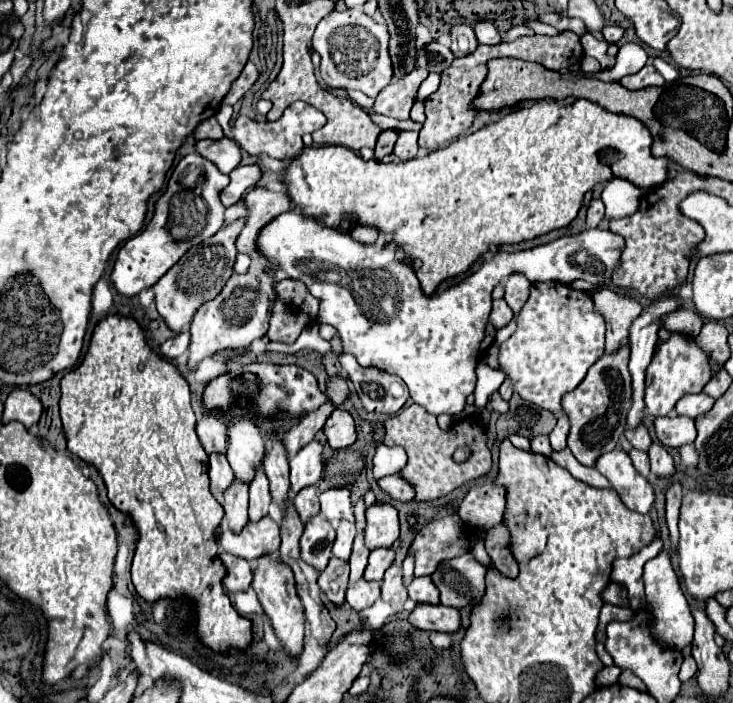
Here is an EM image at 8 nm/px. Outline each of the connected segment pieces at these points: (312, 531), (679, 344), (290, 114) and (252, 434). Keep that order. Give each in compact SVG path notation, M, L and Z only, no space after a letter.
M316 515L306 523L300 537L300 557L316 571L322 571L332 557L332 543L334 527L326 519Z
M672 333L672 339L668 343L660 343L660 347L654 351L652 363L648 365L648 379L646 379L646 407L648 415L668 415L680 397L686 393L700 393L702 387L710 381L712 371L708 365L708 355L696 345L694 339L686 339L680 333Z
M296 101L290 107L286 107L286 111L282 113L282 117L278 121L254 121L248 117L238 117L231 125L232 113L232 106L222 105L214 115L222 127L224 135L232 137L236 143L240 143L240 147L244 147L250 155L268 153L274 159L290 159L290 157L298 155L300 149L304 147L302 135L314 133L326 125L326 117L304 101Z
M234 417L228 427L228 461L238 481L250 485L264 461L264 439L248 417Z

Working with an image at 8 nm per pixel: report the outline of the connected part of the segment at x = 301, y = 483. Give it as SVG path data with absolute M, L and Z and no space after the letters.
M314 439L304 445L298 455L290 459L290 491L296 495L300 489L316 485L322 473L322 445Z

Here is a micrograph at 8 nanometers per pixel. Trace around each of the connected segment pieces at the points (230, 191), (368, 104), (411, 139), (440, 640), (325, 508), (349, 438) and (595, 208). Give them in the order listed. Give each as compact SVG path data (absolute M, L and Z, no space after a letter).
M246 165L246 167L236 167L228 177L230 177L230 183L228 187L220 193L220 201L224 203L224 207L230 207L234 205L236 201L242 199L242 195L252 189L258 179L260 179L260 169L256 165Z
M356 90L347 91L348 97L354 101L357 105L361 106L367 111L372 110L372 106L374 104L374 99L368 97L364 93Z
M398 131L398 141L394 145L394 157L398 161L410 161L418 153L418 133Z
M432 631L430 633L430 641L434 645L434 649L448 649L450 647L450 635L448 633L438 633L438 631Z
M346 487L342 489L328 489L324 493L320 493L320 507L322 507L322 515L328 521L354 521L354 509L352 509L352 501L350 501L350 491Z
M336 409L328 415L328 421L322 431L324 431L326 441L332 449L342 449L356 441L354 419L348 411L342 411L342 409Z
M592 199L588 205L588 213L586 213L586 223L588 227L598 227L604 215L604 205L600 199Z

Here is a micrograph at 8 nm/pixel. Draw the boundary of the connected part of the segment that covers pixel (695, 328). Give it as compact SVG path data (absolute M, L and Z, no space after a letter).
M680 309L680 311L668 313L662 319L662 325L668 331L680 331L680 333L686 333L690 337L696 337L700 333L700 327L702 327L702 317L696 311Z

